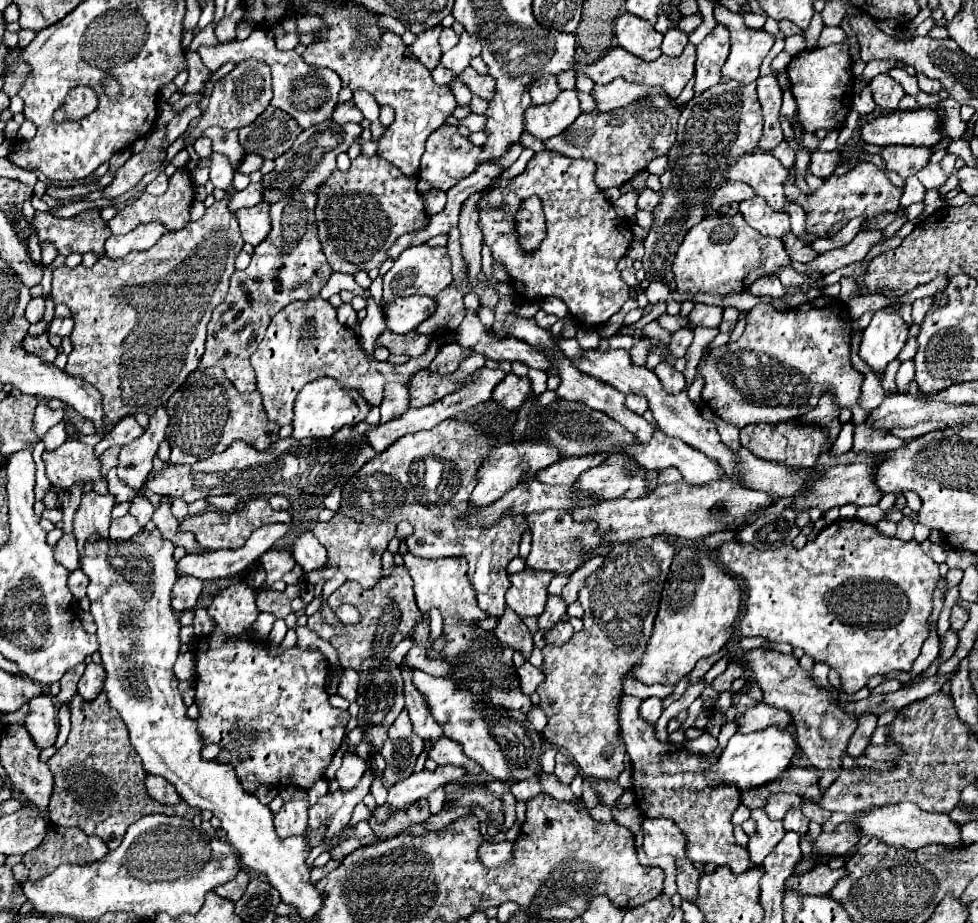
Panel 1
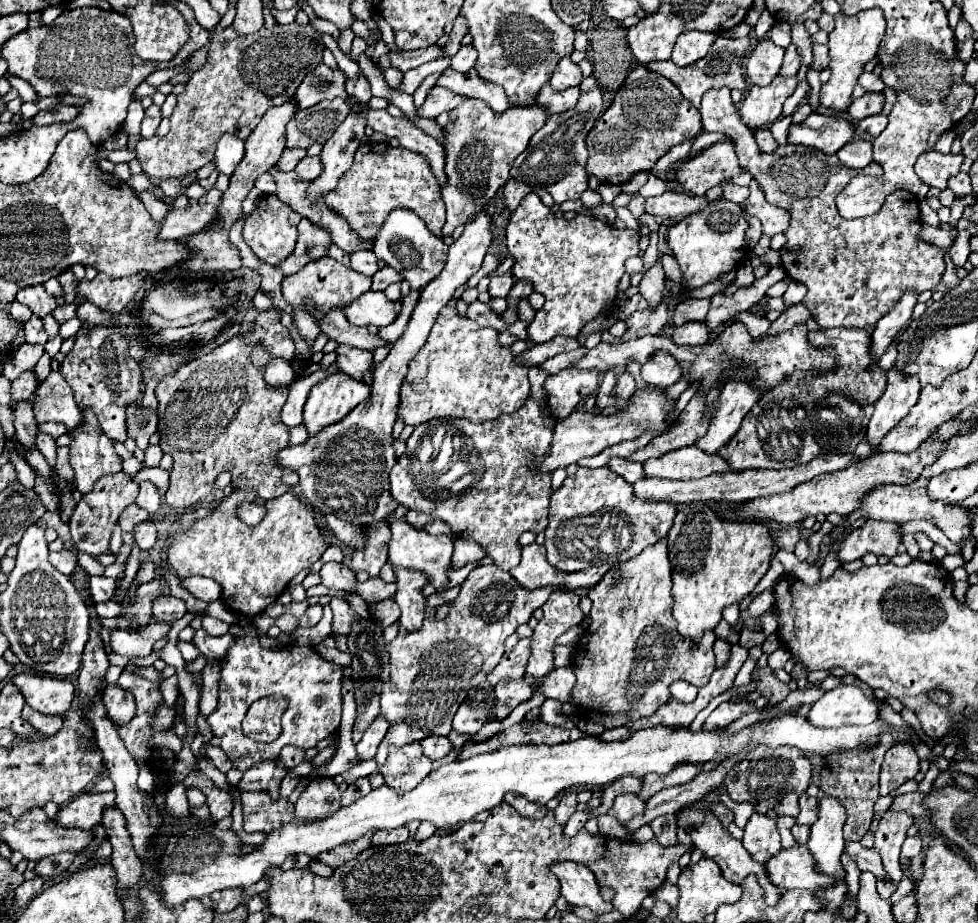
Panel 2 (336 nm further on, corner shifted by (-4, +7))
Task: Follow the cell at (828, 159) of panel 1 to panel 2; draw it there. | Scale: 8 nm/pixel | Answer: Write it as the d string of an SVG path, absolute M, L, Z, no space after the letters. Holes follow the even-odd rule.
M864 139L850 141L836 155L842 161L842 165L848 165L852 169L864 169L866 165L870 165L874 161L872 159L872 143L870 141L864 141Z

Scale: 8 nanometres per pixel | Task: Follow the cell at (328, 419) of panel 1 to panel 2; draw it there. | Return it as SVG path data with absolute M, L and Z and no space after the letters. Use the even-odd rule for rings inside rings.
M334 371L318 381L304 405L304 425L314 437L320 429L344 419L356 405L370 397L364 381L352 381L342 371Z

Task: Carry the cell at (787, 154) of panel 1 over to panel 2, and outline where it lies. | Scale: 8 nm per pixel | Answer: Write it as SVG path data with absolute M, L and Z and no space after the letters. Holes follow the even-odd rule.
M758 129L758 131L754 131L754 135L756 135L756 143L760 145L760 149L764 153L772 153L776 149L778 143L774 141L774 137L772 137L772 133L768 129Z

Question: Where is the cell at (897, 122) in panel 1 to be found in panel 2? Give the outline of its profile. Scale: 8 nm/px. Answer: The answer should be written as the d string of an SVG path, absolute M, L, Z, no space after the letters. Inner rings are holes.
M810 113L802 123L792 123L788 129L788 143L806 145L834 155L848 141L854 139L854 127L842 117L824 117Z

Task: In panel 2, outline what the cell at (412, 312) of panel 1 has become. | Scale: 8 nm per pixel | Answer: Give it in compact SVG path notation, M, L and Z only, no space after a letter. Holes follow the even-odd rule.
M368 291L362 293L358 299L346 305L344 315L352 325L360 327L386 327L396 319L396 313L400 313L402 303L392 303L386 299L382 291Z

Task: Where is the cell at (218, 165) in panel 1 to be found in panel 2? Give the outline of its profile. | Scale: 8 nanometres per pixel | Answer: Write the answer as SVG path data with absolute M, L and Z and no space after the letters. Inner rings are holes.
M224 135L220 137L218 145L216 145L216 167L220 173L224 175L232 175L234 169L238 167L238 163L242 161L246 149L244 149L244 141L232 135Z

